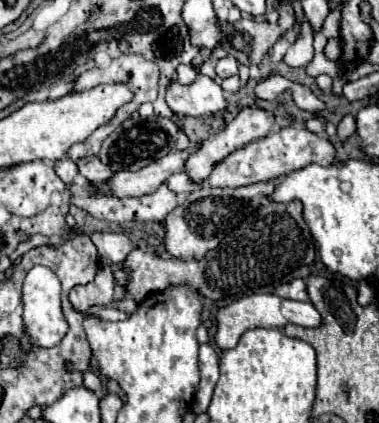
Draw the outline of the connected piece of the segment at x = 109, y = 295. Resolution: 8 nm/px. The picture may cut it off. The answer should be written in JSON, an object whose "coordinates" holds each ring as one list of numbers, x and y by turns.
{"coordinates":[[102,265,92,283,74,287,70,291,72,307,78,313,82,313,84,317,92,317,90,307,94,307,94,305,108,307,108,305,112,305,112,301,114,301,114,277,112,277,110,265]]}

